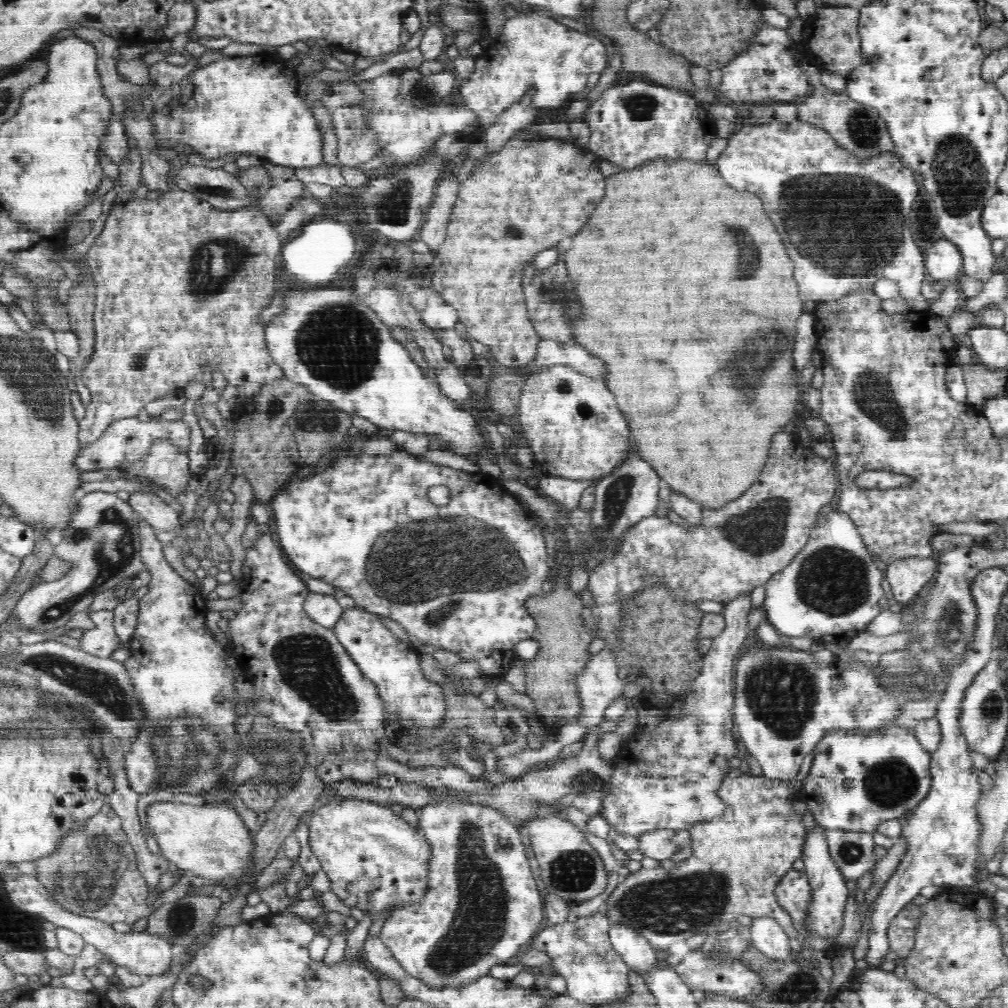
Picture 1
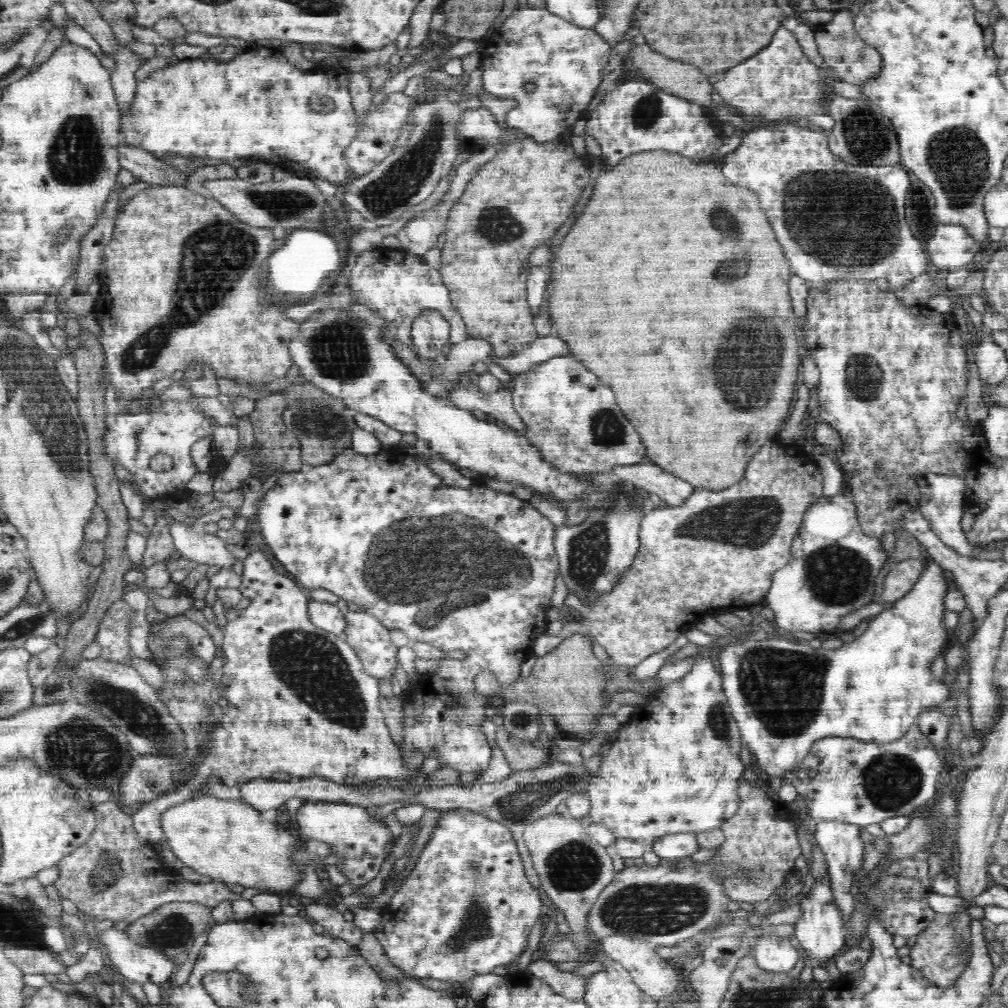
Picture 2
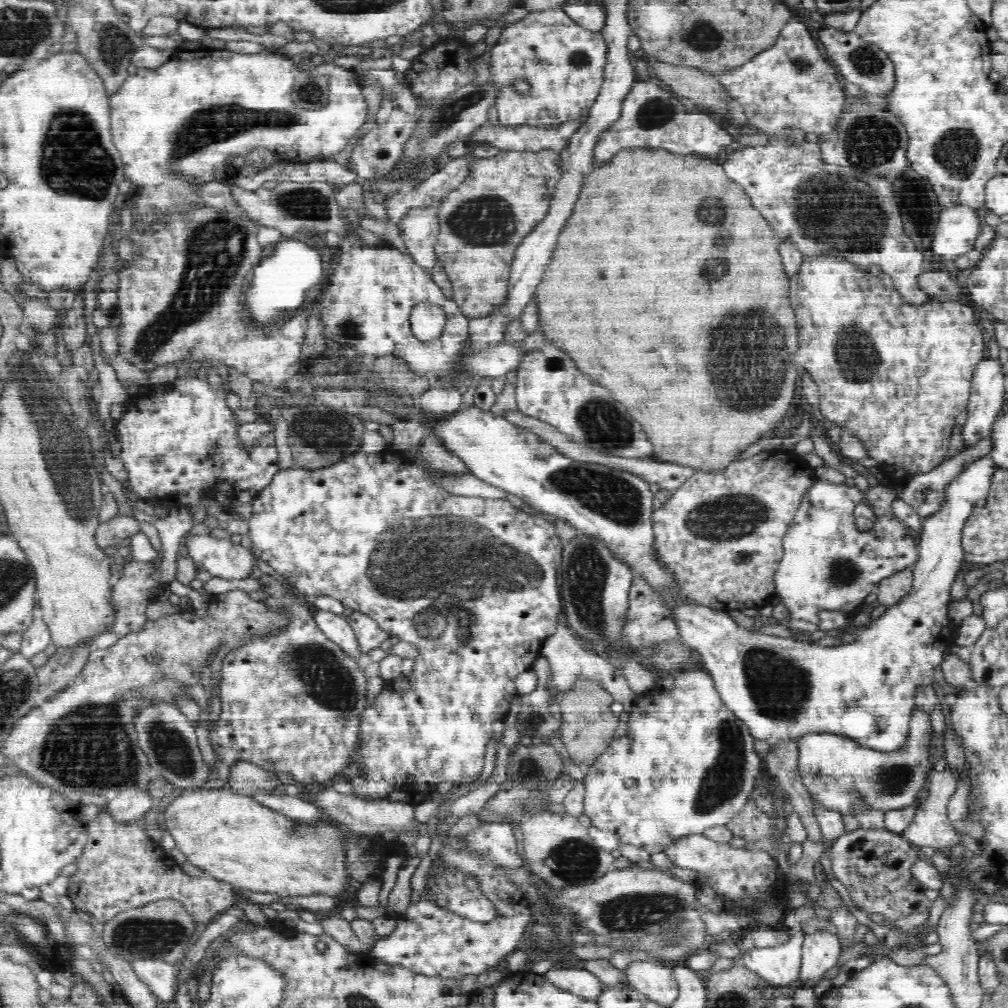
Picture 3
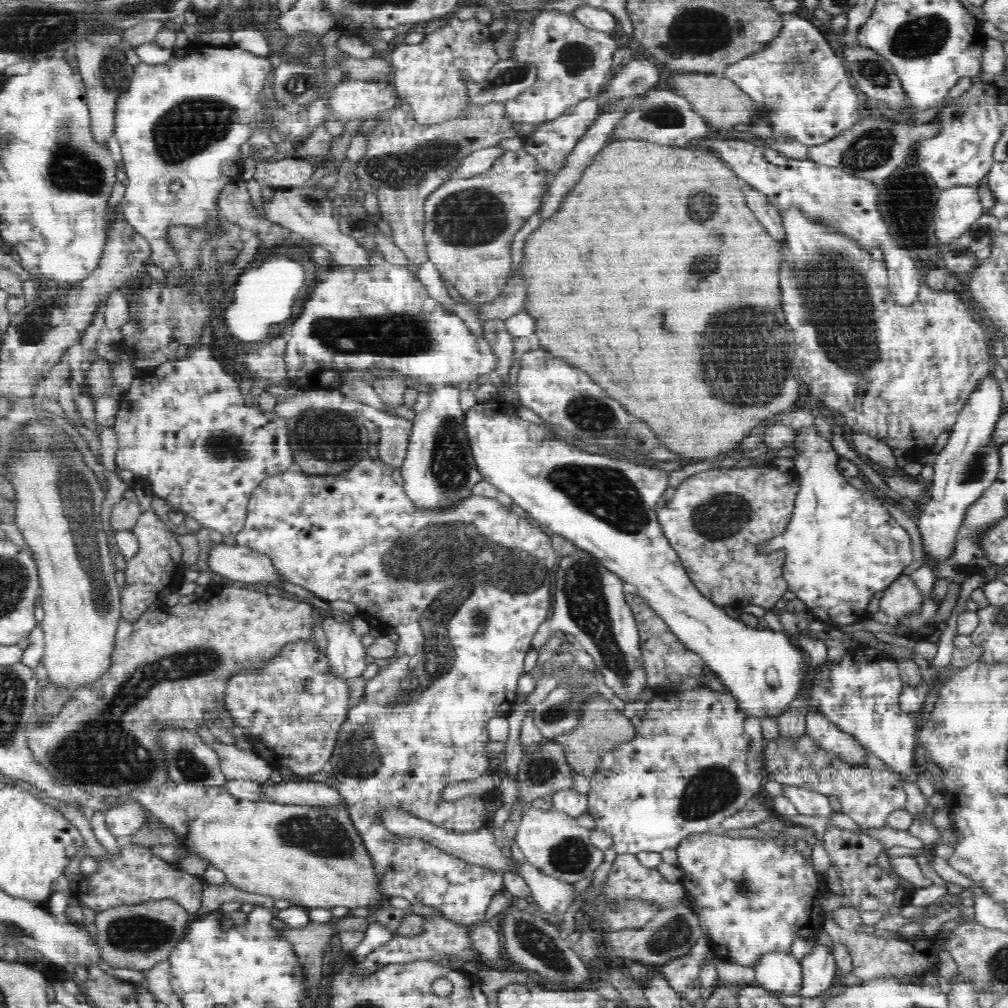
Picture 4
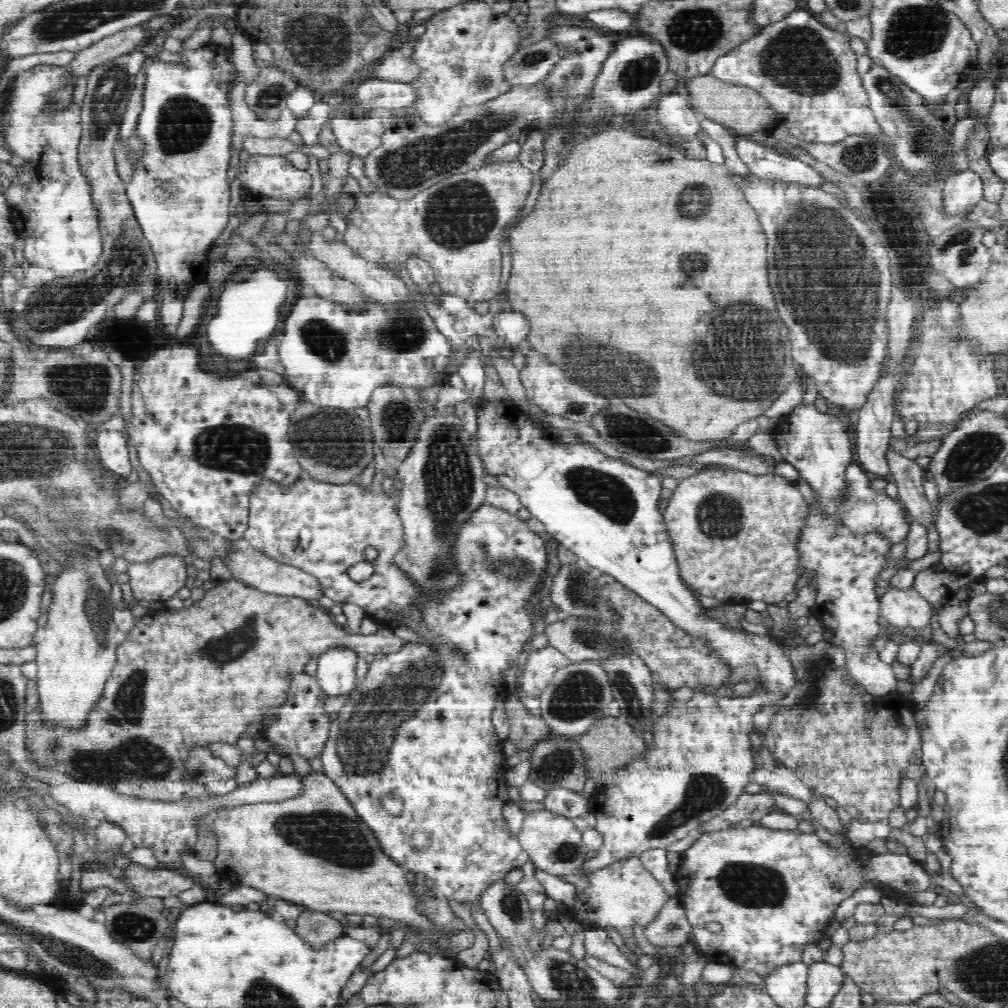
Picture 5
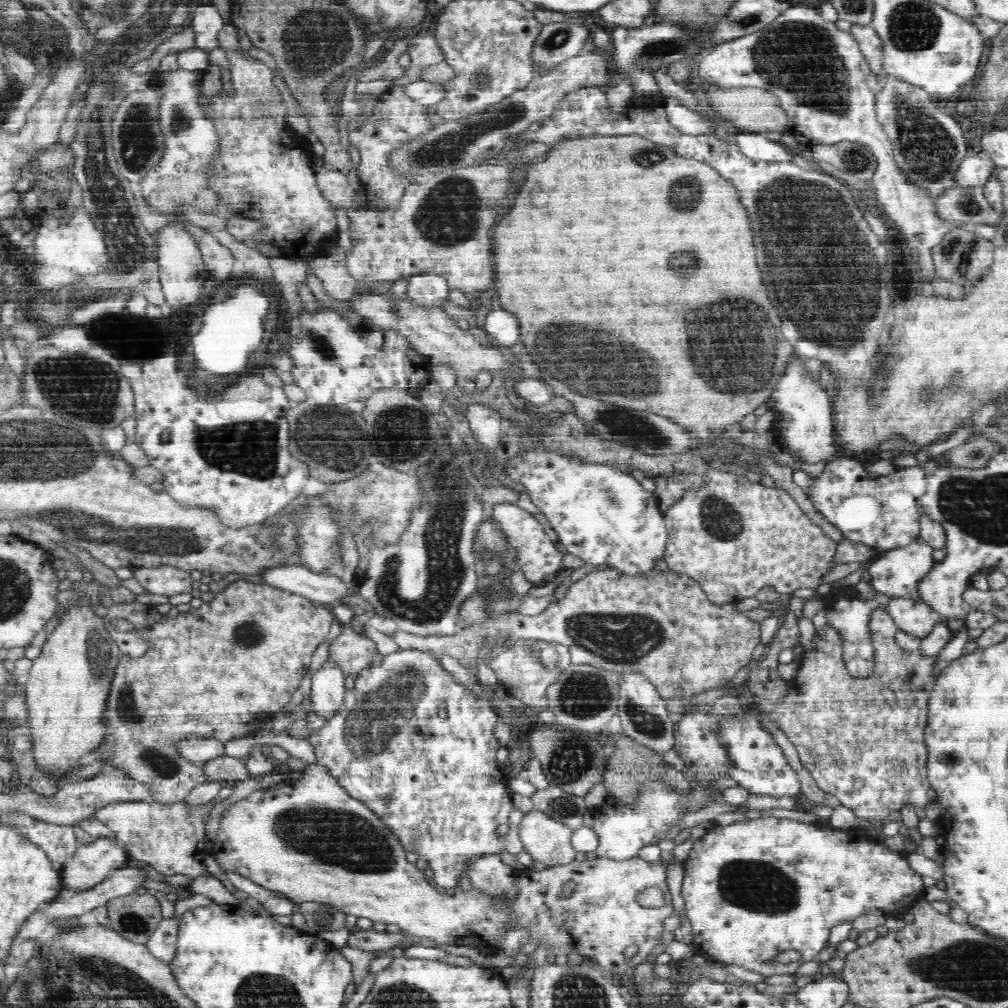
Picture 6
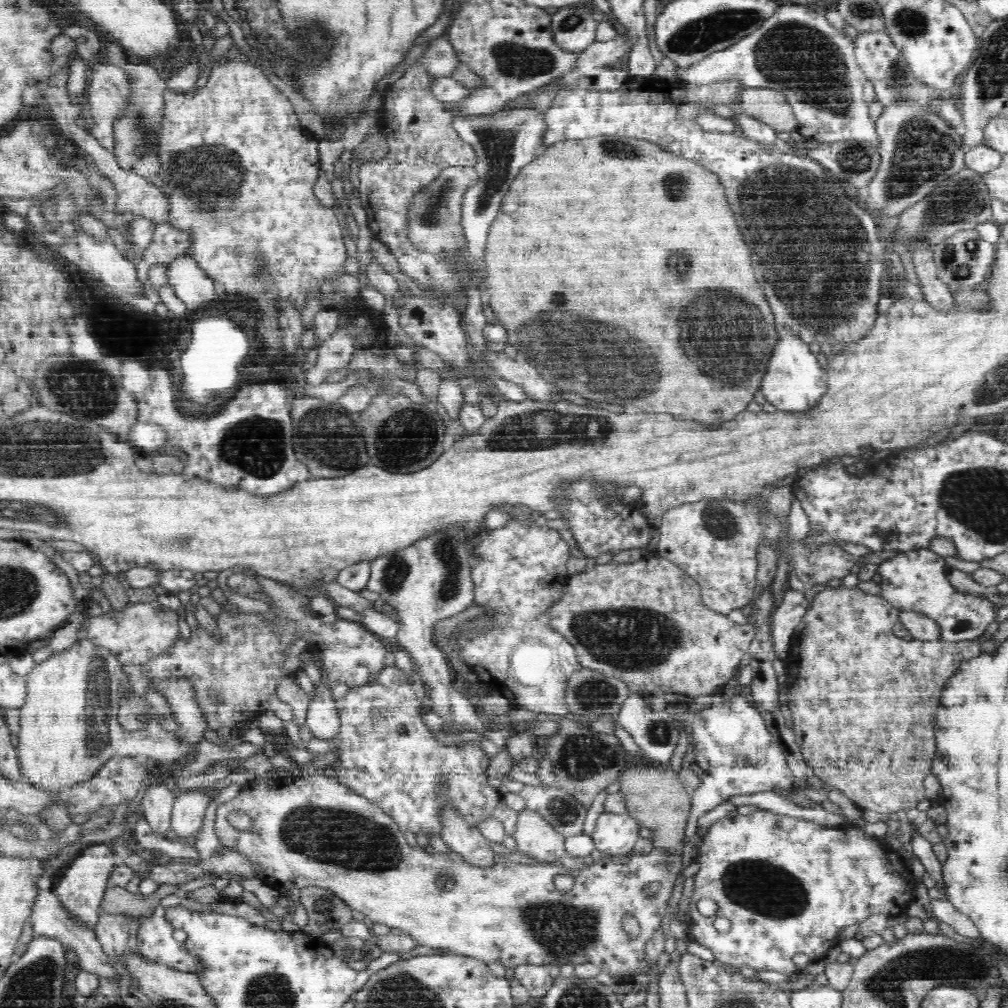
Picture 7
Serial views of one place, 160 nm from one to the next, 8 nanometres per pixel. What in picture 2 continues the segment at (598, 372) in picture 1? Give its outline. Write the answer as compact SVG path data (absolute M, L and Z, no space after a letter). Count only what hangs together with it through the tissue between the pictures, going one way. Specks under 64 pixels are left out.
M539 337L535 342L524 346L522 351L516 351L514 355L500 358L500 367L506 372L522 372L534 369L539 363L547 362L550 358L571 355L569 346L560 338Z

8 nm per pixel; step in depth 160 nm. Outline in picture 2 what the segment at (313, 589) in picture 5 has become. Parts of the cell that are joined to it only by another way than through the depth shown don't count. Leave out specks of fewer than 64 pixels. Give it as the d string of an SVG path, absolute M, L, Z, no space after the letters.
M175 520L170 523L169 531L177 552L184 558L222 569L238 568L237 559L228 553L226 541L216 534L195 532L192 526Z

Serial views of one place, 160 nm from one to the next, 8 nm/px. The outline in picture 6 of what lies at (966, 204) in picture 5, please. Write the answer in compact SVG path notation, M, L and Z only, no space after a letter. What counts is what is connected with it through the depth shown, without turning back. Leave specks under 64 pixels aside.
M974 149L962 159L955 174L955 182L962 186L985 185L995 172L997 164L984 151Z

